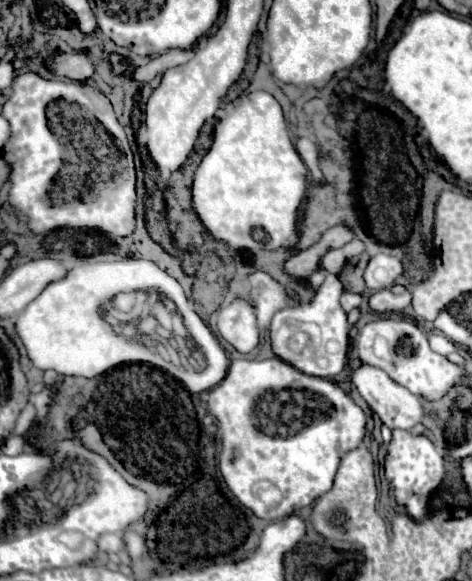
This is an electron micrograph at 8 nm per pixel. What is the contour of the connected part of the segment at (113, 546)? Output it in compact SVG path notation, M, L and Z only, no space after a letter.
M102 534L98 538L98 550L100 552L118 552L122 546L124 546L124 542L118 534Z

